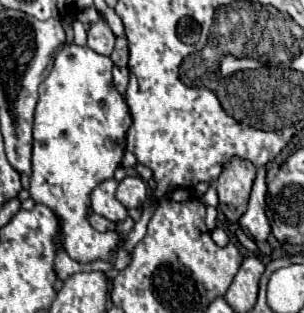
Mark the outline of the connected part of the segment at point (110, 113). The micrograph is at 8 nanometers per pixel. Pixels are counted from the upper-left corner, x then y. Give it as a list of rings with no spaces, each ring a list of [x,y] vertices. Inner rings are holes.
[[[75,43],[71,45],[63,45],[57,55],[55,55],[55,63],[53,63],[53,69],[49,73],[49,77],[39,85],[39,101],[37,101],[37,109],[35,109],[35,123],[33,123],[33,173],[31,173],[31,199],[35,203],[43,203],[47,205],[49,209],[53,209],[59,217],[61,217],[61,227],[63,227],[63,233],[65,233],[65,249],[69,253],[71,259],[79,261],[79,263],[89,263],[89,261],[95,261],[95,259],[103,259],[103,261],[109,261],[117,271],[125,269],[129,263],[131,263],[131,253],[125,249],[121,237],[117,231],[105,231],[105,233],[99,233],[95,231],[89,221],[87,221],[87,213],[89,213],[89,193],[91,189],[95,189],[95,185],[99,185],[99,181],[105,181],[107,177],[113,177],[115,169],[121,165],[121,159],[123,159],[123,153],[125,153],[125,133],[131,125],[131,115],[129,115],[129,109],[127,109],[127,103],[125,99],[119,95],[119,91],[113,87],[113,79],[111,79],[111,69],[113,69],[113,61],[105,55],[99,55],[95,51],[91,51],[89,47],[79,47]]]

